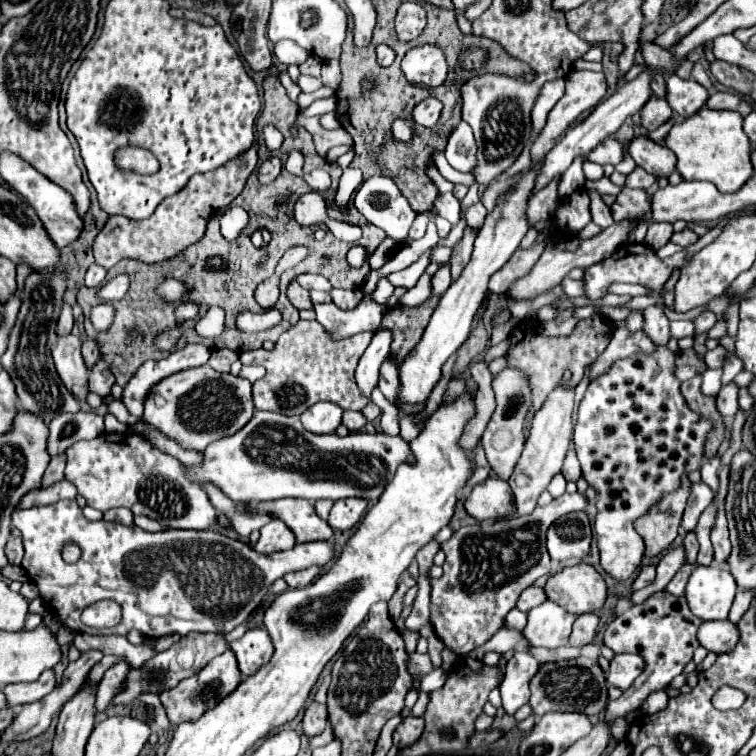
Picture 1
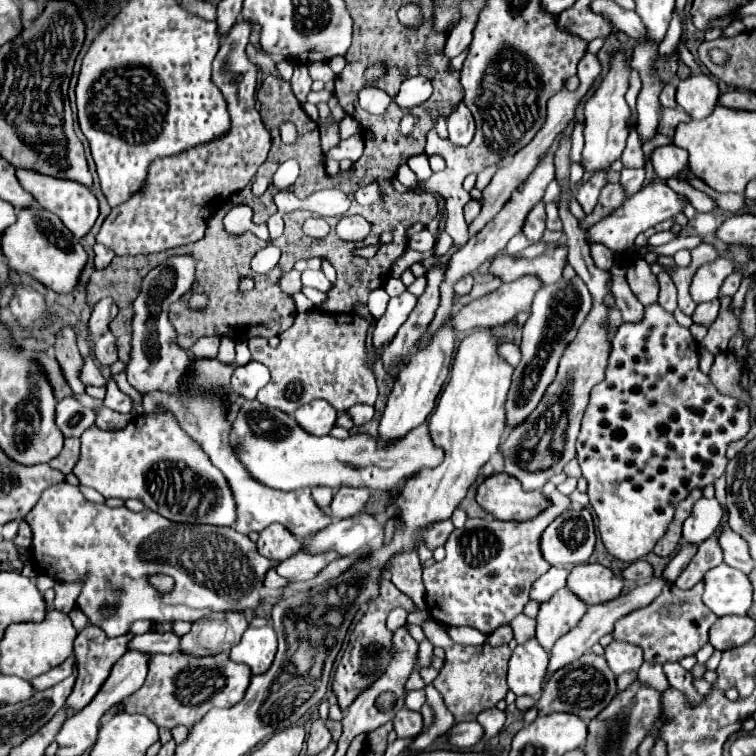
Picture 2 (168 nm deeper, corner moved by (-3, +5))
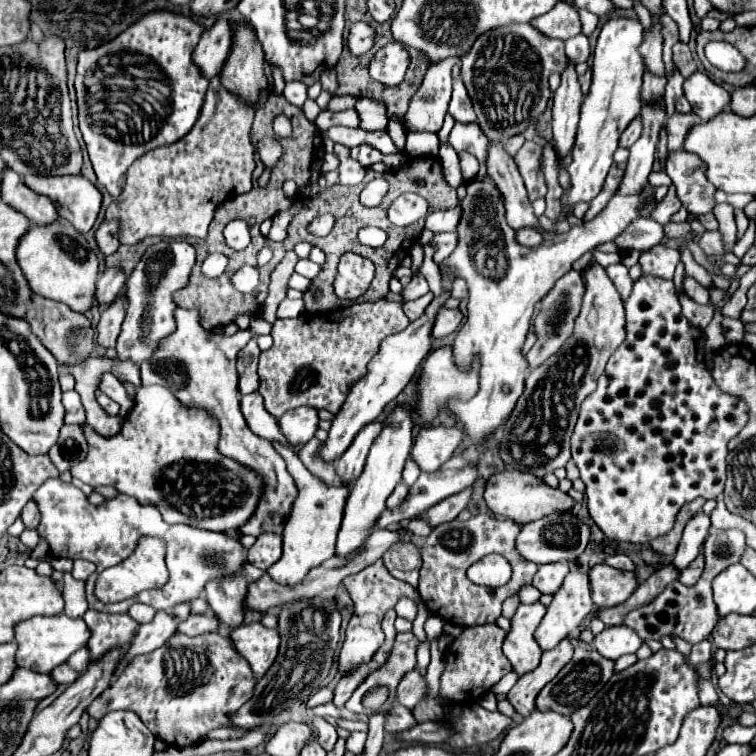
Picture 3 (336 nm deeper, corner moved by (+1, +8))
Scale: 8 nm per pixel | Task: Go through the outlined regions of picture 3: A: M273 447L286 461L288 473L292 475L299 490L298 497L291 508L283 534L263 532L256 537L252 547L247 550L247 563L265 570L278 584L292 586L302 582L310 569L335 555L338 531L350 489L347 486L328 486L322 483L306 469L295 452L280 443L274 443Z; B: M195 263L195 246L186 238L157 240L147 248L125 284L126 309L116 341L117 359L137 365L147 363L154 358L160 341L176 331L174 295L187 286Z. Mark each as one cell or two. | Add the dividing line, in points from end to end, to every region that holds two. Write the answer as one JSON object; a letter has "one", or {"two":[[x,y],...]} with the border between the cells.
{"A":{"two":[[281,535],[281,555],[267,571]]},"B":"one"}

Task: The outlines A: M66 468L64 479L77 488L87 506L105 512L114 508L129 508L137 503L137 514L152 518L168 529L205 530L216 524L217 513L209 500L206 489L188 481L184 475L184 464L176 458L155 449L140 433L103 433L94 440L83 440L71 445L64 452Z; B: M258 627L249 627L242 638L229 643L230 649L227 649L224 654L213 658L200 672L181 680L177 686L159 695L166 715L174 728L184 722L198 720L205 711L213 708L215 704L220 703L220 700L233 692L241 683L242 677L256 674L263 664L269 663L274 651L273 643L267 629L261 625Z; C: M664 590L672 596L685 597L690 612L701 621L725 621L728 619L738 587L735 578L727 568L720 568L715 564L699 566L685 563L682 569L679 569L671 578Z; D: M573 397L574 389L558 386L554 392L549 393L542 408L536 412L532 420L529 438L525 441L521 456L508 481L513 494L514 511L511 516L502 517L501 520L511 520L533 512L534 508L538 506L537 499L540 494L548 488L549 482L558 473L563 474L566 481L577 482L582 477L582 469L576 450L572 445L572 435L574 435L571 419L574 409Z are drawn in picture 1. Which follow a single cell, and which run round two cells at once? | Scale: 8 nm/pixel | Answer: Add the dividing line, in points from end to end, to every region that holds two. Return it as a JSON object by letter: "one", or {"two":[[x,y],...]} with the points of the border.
{"A":"one","B":{"two":[[229,649],[233,652],[242,676]]},"C":{"two":[[696,565],[688,575],[683,590],[684,596]]},"D":{"two":[[572,445],[566,451],[559,470],[560,472]]}}

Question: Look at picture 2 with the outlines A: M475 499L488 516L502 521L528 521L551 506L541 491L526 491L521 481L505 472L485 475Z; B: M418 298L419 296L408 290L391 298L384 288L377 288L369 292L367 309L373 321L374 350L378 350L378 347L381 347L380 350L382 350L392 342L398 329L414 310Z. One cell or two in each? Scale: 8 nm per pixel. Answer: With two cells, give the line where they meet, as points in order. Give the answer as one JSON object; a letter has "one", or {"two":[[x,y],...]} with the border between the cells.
{"A":"one","B":{"two":[[391,298],[386,304],[385,311],[373,321]]}}

